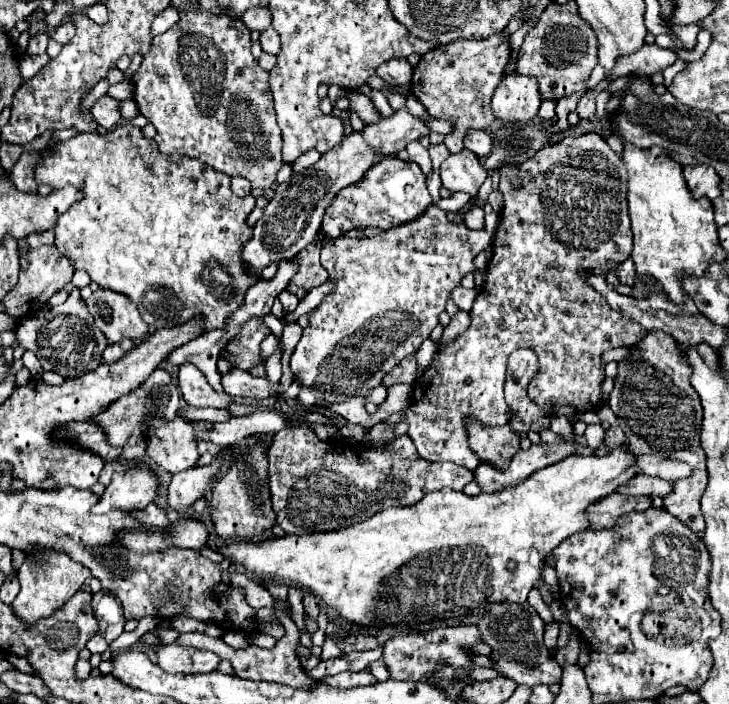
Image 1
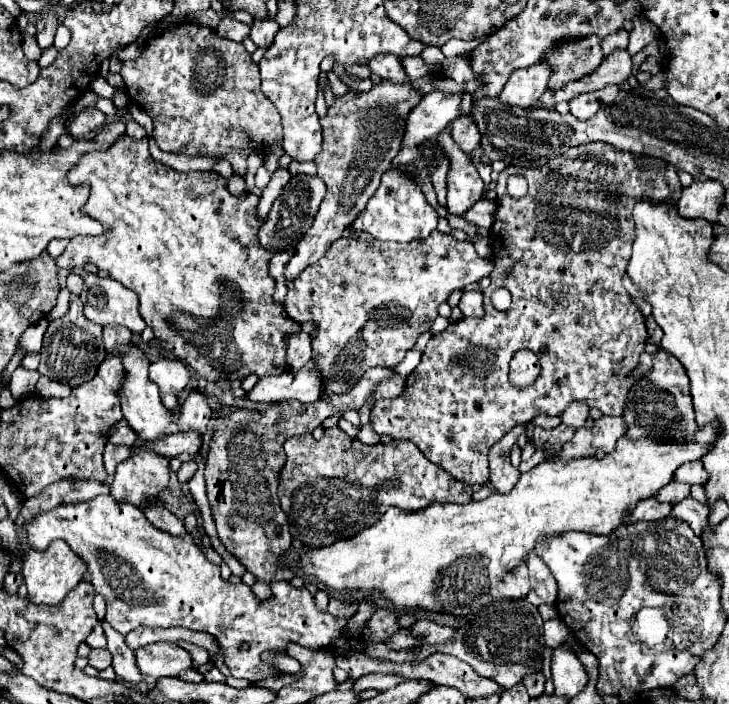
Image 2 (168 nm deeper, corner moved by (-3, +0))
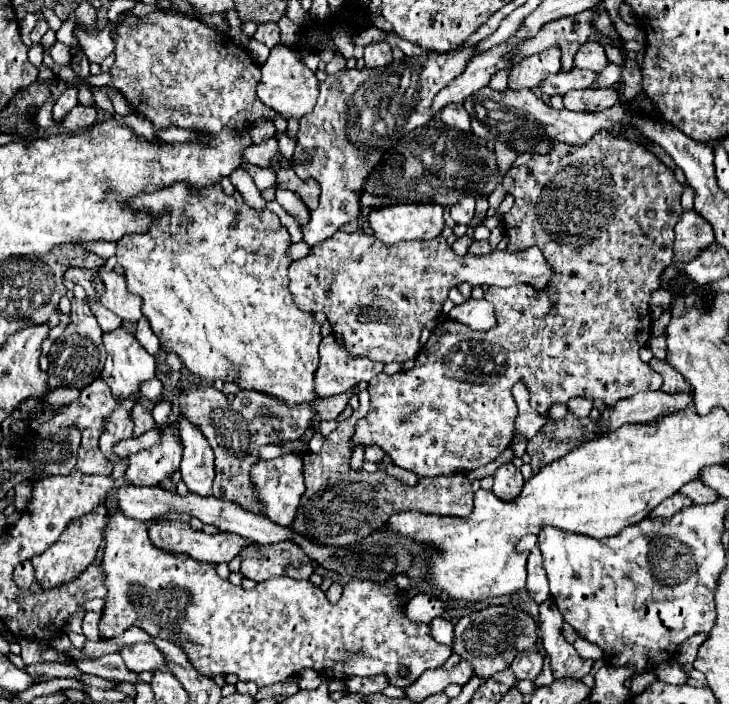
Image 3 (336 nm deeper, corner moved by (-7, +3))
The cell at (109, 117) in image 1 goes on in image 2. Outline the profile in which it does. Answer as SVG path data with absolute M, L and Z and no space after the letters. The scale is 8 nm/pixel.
M84 108L70 124L70 134L80 138L88 136L88 132L98 132L106 124L106 114L102 114L98 108Z

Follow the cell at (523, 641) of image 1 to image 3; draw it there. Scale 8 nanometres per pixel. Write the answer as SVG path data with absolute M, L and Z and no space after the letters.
M500 605L486 607L482 611L472 611L464 615L456 623L456 643L452 647L454 653L464 657L474 665L474 673L478 677L492 677L494 673L508 669L512 659L518 651L530 651L538 649L538 623L532 619L530 613L520 609L502 609Z

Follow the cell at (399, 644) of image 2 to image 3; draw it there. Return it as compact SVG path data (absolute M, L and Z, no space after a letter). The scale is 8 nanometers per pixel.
M436 619L436 621L432 621L430 623L430 629L432 629L432 637L438 643L444 643L444 645L452 647L452 641L454 641L454 625L448 619Z

